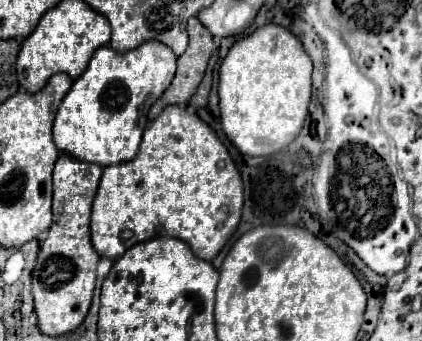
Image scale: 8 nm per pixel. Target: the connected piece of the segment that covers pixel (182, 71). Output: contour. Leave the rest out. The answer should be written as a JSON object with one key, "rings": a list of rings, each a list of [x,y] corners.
{"rings":[[[197,16],[189,18],[187,30],[189,30],[189,46],[177,60],[177,72],[171,86],[149,108],[149,120],[153,120],[167,104],[185,106],[189,98],[195,94],[199,82],[203,80],[207,62],[213,52],[213,36],[197,20]]]}

